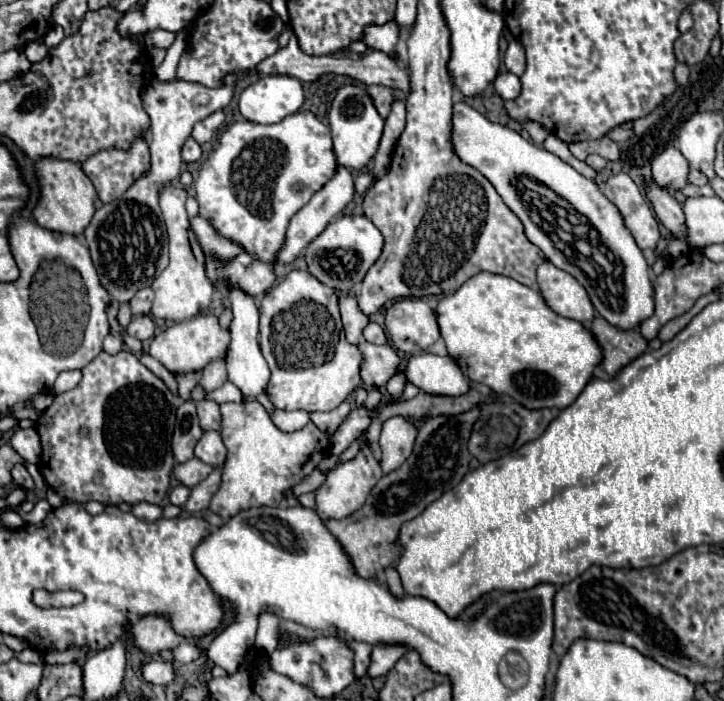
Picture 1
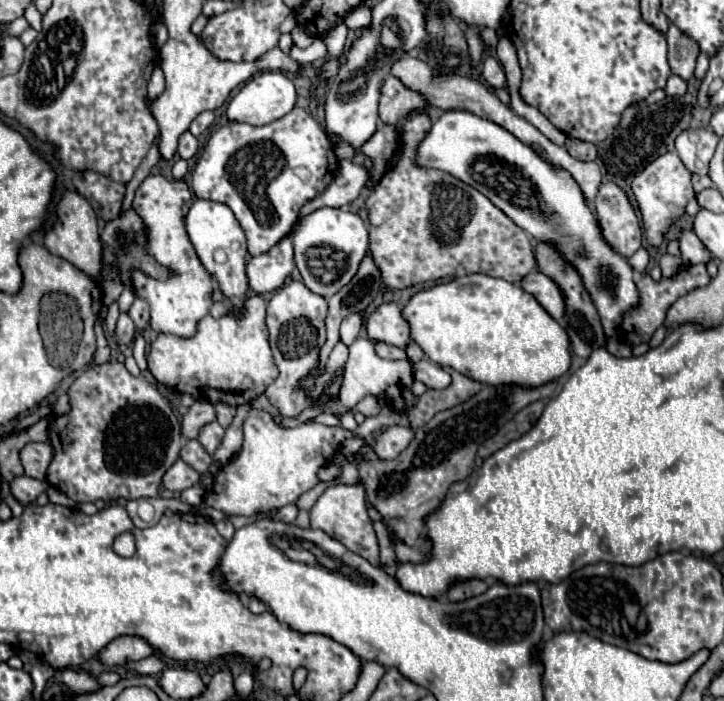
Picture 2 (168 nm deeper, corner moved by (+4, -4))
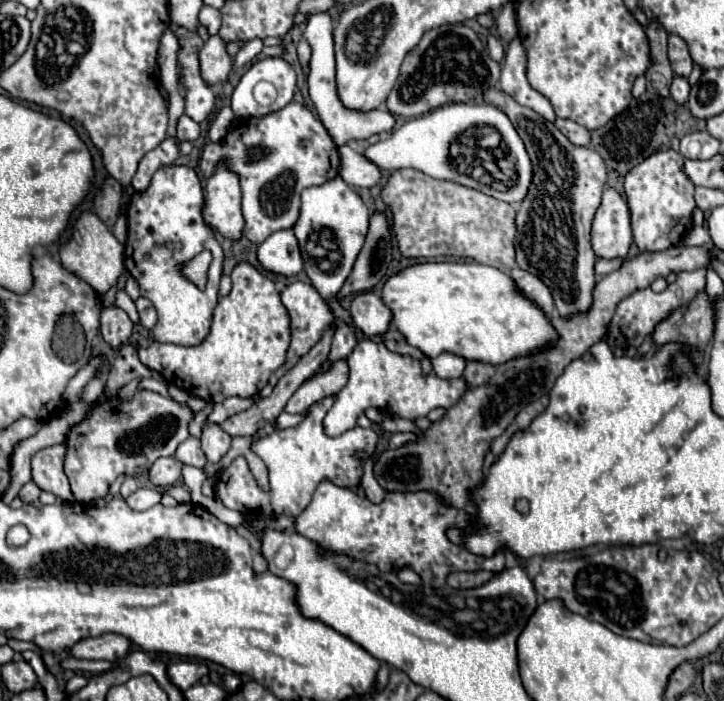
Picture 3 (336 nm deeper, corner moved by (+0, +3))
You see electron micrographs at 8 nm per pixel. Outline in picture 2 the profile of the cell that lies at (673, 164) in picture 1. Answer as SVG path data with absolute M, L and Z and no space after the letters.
M667 152L659 156L643 172L639 172L631 182L631 190L641 212L643 232L649 246L659 246L663 242L667 230L685 214L687 202L695 198L691 186L691 172L681 164L681 158L675 152Z

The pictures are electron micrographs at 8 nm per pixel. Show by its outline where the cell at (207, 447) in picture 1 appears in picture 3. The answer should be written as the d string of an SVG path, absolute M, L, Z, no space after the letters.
M189 437L187 441L183 441L177 447L175 457L179 461L183 461L185 465L193 465L193 467L199 467L199 469L203 469L207 465L207 457L205 457L205 453L201 449L201 441L195 439L195 437Z

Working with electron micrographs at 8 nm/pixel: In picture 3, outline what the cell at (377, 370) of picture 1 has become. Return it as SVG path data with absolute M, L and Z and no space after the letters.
M357 341L347 361L351 369L349 383L335 395L335 403L325 417L325 433L329 433L331 437L341 435L345 433L345 429L357 425L357 417L363 415L367 407L377 407L385 415L399 415L413 421L417 417L427 417L427 413L437 407L447 409L449 405L455 405L461 393L465 393L465 385L461 385L461 379L445 381L437 375L423 377L417 359L389 351L381 341Z

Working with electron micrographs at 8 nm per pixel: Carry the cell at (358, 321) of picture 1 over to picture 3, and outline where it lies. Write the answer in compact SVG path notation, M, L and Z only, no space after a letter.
M347 359L333 361L327 371L317 373L315 377L305 381L297 389L297 393L293 393L293 397L289 399L285 411L287 413L303 413L303 411L307 411L311 405L323 401L325 397L337 395L345 387L347 379L349 379Z

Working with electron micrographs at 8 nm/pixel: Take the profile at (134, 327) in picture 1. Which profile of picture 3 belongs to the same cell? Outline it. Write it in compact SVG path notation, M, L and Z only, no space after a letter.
M103 307L99 331L101 331L101 337L103 337L109 345L119 347L119 345L127 343L127 339L131 337L133 323L131 323L129 315L127 315L123 309Z

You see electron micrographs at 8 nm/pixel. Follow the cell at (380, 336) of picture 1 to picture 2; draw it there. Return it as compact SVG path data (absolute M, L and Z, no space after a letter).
M375 342L375 352L377 352L381 358L387 358L387 360L407 358L407 354L405 354L403 348L397 348L397 346L391 346L391 344L385 344L385 342Z

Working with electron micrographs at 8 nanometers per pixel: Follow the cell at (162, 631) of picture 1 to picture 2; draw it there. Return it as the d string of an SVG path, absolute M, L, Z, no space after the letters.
M119 636L97 654L97 660L107 666L123 666L131 660L143 660L151 654L153 648L145 640L137 636Z

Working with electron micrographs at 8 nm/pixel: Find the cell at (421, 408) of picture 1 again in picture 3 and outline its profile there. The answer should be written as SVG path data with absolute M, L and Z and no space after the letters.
M469 361L465 371L463 371L463 381L467 383L469 389L473 387L481 387L485 385L485 381L489 381L489 377L493 375L493 365L485 365L479 361Z

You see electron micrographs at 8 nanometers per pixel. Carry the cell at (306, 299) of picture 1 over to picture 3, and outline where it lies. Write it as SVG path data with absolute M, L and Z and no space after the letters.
M295 281L295 283L287 285L287 287L281 291L281 301L283 301L287 313L289 313L289 319L291 319L291 345L289 345L289 349L287 349L287 361L285 361L285 365L279 367L279 369L271 375L271 379L269 379L269 385L271 385L271 387L275 387L277 381L321 339L323 329L325 329L327 325L331 325L333 319L335 319L333 313L329 311L329 305L325 303L325 299L313 289L313 285L303 283L303 281Z

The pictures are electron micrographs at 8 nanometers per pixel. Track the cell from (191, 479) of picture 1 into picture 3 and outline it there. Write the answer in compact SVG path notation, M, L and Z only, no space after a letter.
M163 457L161 461L155 461L155 465L149 471L149 479L155 487L169 487L181 481L183 463L177 461L177 457Z

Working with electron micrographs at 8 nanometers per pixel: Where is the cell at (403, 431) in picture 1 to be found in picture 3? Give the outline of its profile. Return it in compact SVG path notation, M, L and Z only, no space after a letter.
M395 433L395 435L389 439L389 447L391 447L391 449L397 449L397 447L401 447L401 445L405 445L405 443L415 441L415 439L417 439L415 433Z

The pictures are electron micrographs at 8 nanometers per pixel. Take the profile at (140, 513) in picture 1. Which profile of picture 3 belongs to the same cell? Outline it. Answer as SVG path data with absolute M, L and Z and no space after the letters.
M141 487L131 497L127 497L125 501L135 511L147 511L147 509L151 509L153 505L157 505L161 501L161 491L151 489L151 487Z

